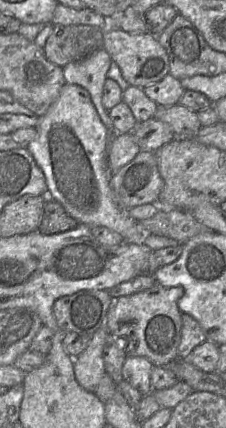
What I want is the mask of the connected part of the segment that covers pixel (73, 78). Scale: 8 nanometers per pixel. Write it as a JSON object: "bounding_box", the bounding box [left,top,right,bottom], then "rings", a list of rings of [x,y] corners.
{"bounding_box":[63,48,116,142],"rings":[[[104,48],[91,53],[86,58],[71,62],[63,67],[67,84],[76,84],[85,88],[103,124],[110,131],[110,142],[116,134],[108,110],[102,103],[103,88],[111,64],[111,57]]]}

